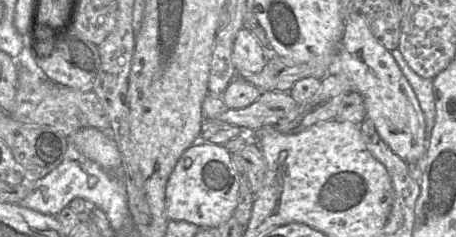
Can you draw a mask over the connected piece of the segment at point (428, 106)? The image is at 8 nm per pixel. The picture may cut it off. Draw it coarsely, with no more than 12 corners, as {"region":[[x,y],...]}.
{"region":[[399,48],[391,53],[416,94],[429,138],[436,116],[433,79],[416,74]]}

